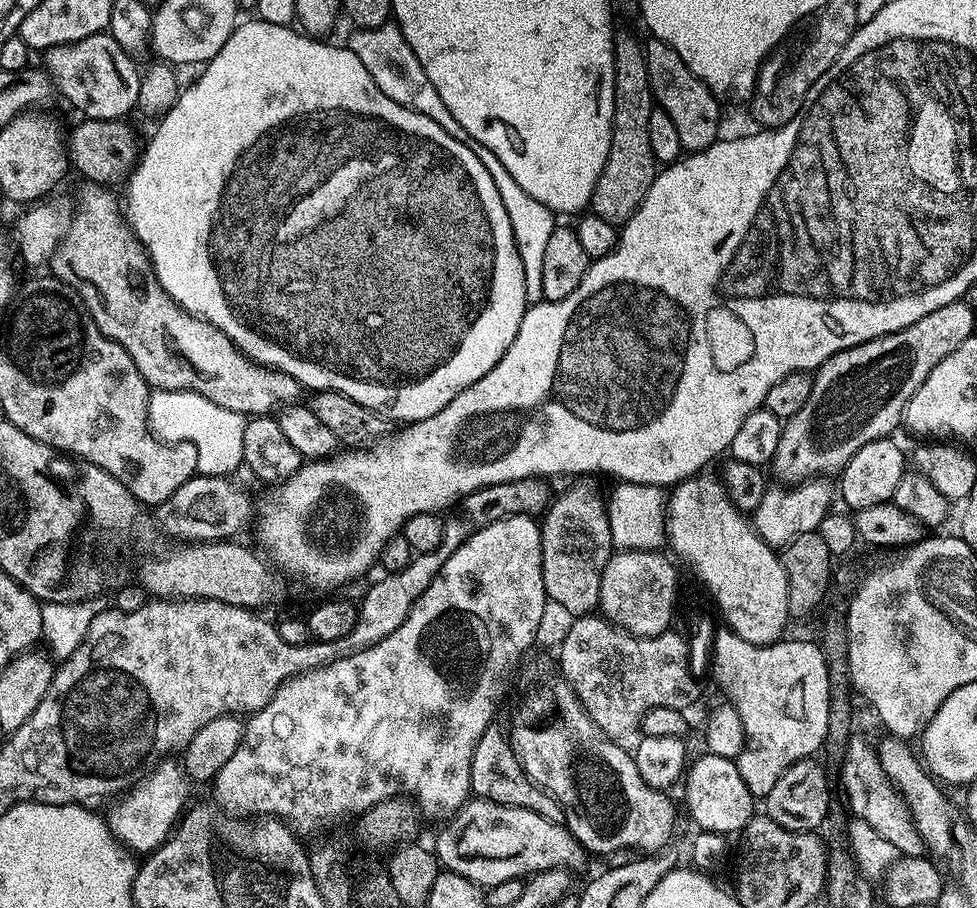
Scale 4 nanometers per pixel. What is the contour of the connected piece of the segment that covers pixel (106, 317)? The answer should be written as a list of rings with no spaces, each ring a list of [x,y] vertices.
[[[104,186],[89,187],[80,204],[78,202],[78,226],[69,228],[64,241],[56,247],[50,261],[51,275],[62,282],[74,286],[86,302],[98,330],[106,338],[118,342],[134,358],[134,366],[142,374],[149,389],[166,391],[194,391],[204,395],[226,410],[251,418],[266,416],[277,410],[287,409],[301,403],[302,386],[290,374],[252,363],[244,353],[237,351],[235,344],[226,339],[218,329],[212,327],[199,316],[192,316],[179,308],[162,290],[152,273],[152,265],[141,247],[139,240],[132,235],[118,200],[111,196]]]

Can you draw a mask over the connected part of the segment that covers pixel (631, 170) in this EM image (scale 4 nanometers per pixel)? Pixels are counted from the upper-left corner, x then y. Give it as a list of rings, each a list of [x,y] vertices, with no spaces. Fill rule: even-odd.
[[[617,31],[614,36],[614,118],[612,119],[612,137],[610,138],[610,154],[606,158],[606,166],[602,166],[602,174],[594,186],[591,211],[606,222],[623,226],[638,210],[638,206],[646,198],[650,186],[656,180],[658,165],[654,158],[654,150],[650,150],[650,114],[654,107],[650,74],[646,70],[644,44],[636,41],[628,32]]]

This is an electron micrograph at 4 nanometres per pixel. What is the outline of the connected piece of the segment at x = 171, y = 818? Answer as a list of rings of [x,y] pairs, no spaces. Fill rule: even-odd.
[[[172,758],[161,760],[140,783],[133,784],[111,805],[113,808],[106,812],[109,830],[129,853],[155,852],[172,835],[172,829],[185,811],[189,803],[188,787],[190,781],[183,767]]]

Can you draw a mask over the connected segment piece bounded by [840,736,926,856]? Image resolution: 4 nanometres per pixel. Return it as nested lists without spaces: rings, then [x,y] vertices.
[[[856,736],[844,752],[844,761],[840,764],[840,788],[844,791],[844,800],[855,819],[866,822],[871,830],[897,848],[900,856],[918,856],[925,851],[926,845],[912,822],[904,801],[899,793],[885,778],[875,749],[866,744],[862,737]]]

